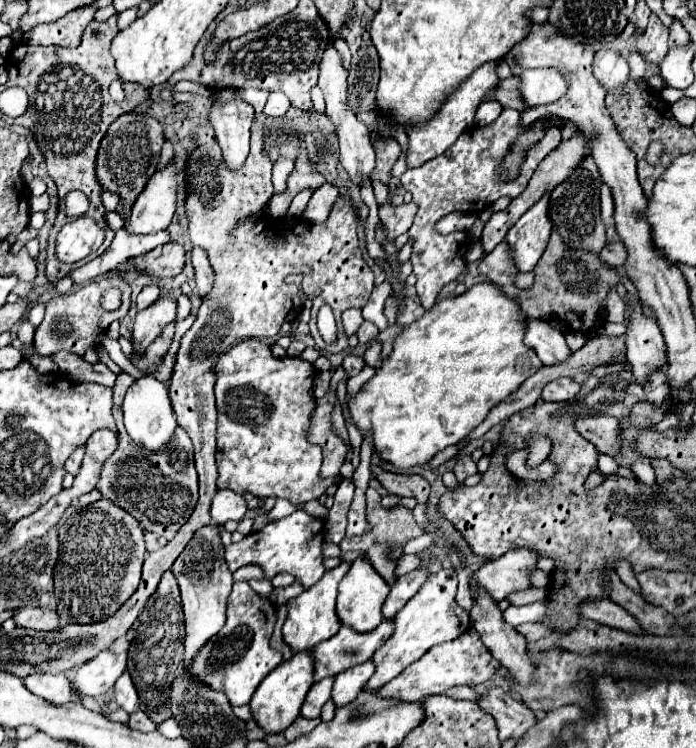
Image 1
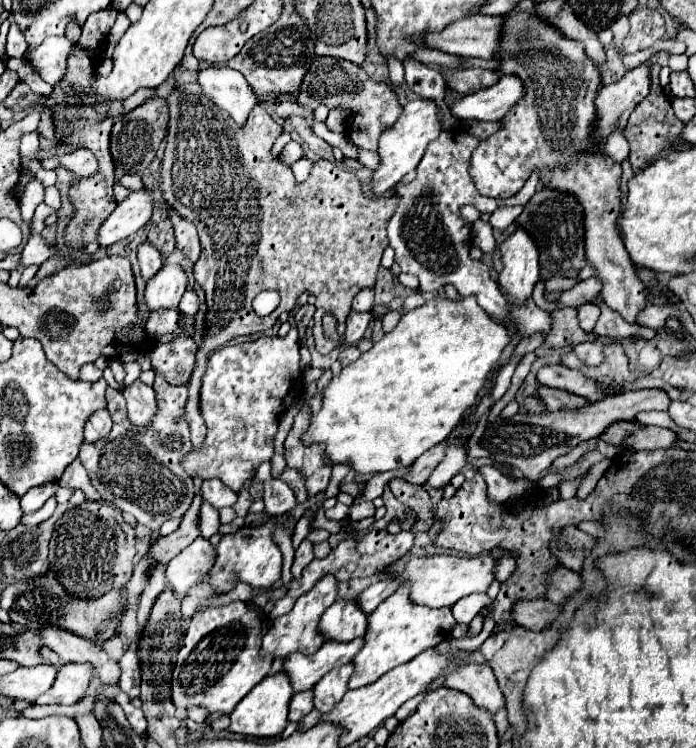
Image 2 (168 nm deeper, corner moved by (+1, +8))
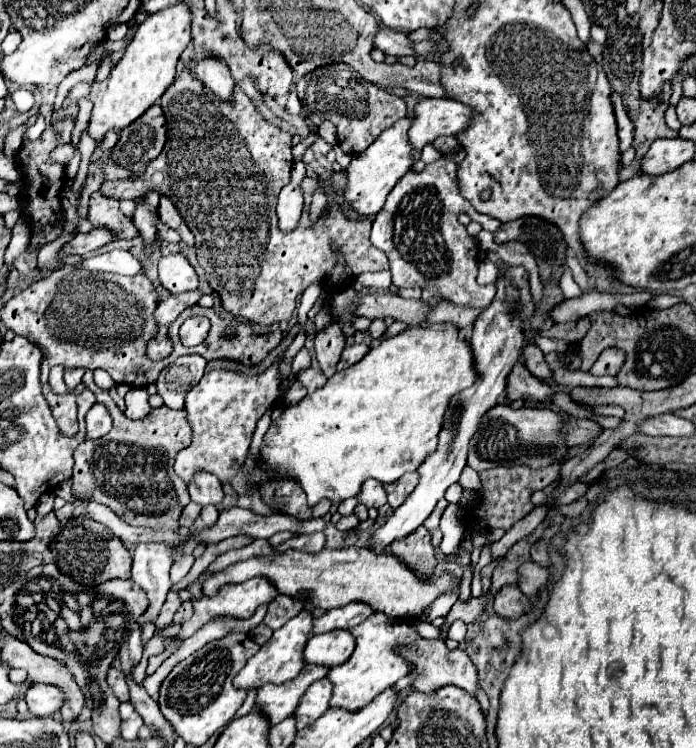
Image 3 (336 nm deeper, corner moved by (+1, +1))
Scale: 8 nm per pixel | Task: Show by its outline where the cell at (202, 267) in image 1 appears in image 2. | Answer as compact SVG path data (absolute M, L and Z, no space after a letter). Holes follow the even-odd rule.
M174 211L170 213L170 219L174 223L174 233L176 233L178 249L194 263L200 257L200 241L198 241L196 227L192 223L188 223L186 219L182 219L180 215L176 215Z

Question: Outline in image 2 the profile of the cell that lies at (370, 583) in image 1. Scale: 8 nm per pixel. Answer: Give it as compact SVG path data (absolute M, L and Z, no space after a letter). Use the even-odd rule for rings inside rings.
M356 597L336 599L320 619L320 631L326 641L352 641L356 637L362 637L366 629L368 621L364 611L360 611L360 605L356 603Z

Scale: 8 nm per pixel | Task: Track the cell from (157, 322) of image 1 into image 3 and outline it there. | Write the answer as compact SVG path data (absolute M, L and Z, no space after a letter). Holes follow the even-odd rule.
M182 252L162 256L158 264L158 272L162 286L170 290L170 294L180 294L198 288L198 274Z

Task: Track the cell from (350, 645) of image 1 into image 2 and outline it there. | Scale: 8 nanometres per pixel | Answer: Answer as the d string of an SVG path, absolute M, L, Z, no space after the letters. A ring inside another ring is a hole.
M358 637L348 643L336 643L334 639L330 639L312 655L304 655L302 651L292 653L282 669L288 673L294 691L300 693L314 687L318 679L322 679L328 671L344 663L350 663L362 645L364 645L364 637Z

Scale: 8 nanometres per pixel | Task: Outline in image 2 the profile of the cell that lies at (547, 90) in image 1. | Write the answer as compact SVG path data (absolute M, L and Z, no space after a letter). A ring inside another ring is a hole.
M504 75L500 81L484 91L466 95L452 105L452 115L458 119L498 121L524 97L524 85L516 75Z

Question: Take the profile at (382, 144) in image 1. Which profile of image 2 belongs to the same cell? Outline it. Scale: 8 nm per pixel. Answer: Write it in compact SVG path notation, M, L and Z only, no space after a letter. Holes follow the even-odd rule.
M314 57L312 65L302 81L300 93L298 93L298 103L302 103L306 109L316 109L316 99L326 103L330 109L340 105L350 109L348 117L348 129L350 139L356 147L376 151L380 135L396 123L400 117L402 105L396 99L396 93L386 85L386 83L376 83L372 81L358 65L346 61L346 59L336 59L336 57Z

